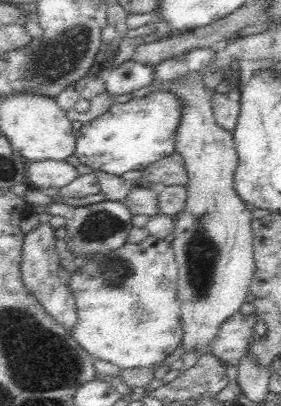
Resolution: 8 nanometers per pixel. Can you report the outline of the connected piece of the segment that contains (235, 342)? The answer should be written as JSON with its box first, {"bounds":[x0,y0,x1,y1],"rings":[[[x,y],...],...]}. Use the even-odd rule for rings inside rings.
{"bounds":[209,312,257,364],"rings":[[[241,312],[229,317],[221,329],[213,345],[209,347],[209,352],[225,364],[236,364],[239,358],[249,349],[251,343],[256,339],[255,325],[257,325],[257,315],[243,315]]]}

